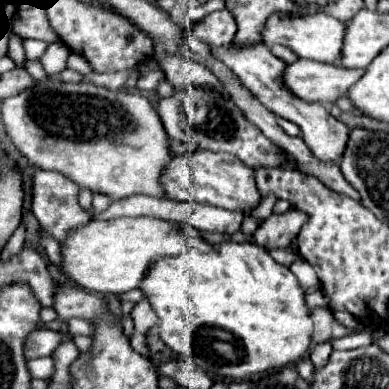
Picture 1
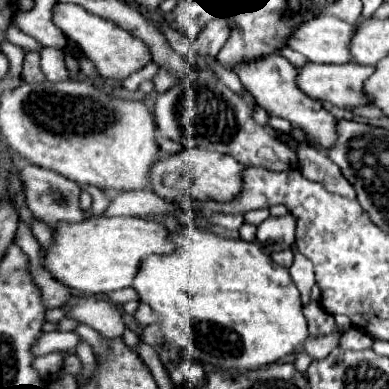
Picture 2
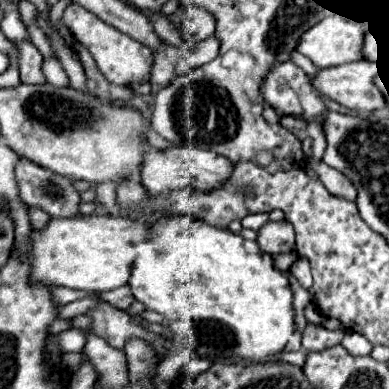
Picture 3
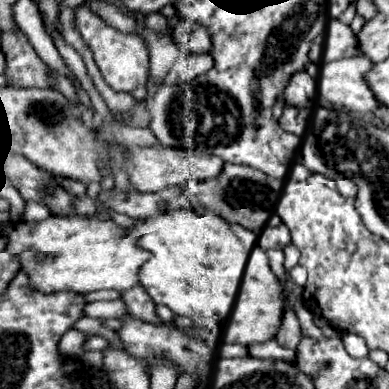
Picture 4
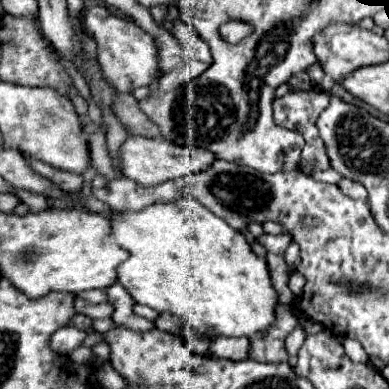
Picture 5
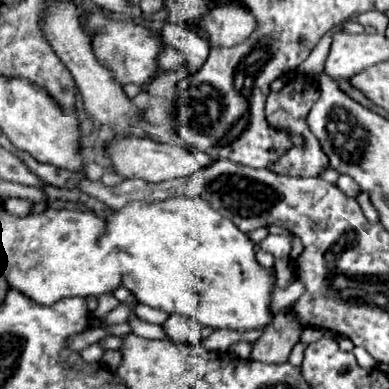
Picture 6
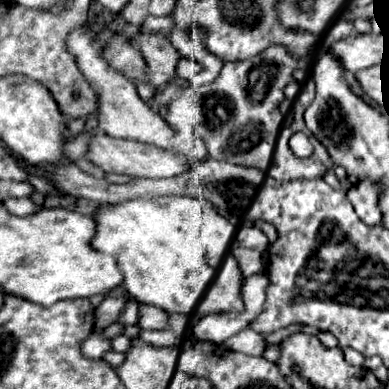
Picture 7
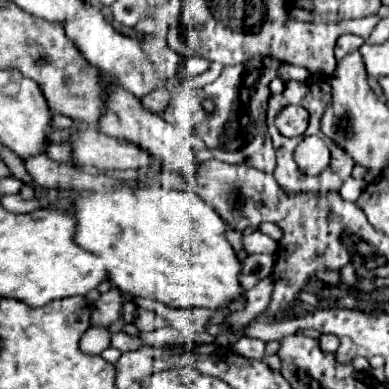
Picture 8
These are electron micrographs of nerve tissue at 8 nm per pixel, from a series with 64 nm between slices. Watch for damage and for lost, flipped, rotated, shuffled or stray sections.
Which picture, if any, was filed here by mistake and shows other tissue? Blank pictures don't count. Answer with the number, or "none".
none

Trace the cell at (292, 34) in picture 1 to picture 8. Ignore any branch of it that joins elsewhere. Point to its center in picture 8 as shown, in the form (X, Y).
(380, 61)

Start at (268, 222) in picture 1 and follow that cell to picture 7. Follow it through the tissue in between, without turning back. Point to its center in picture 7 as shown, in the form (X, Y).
(250, 237)

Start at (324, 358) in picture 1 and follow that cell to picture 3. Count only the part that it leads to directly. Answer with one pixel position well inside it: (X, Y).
(315, 339)

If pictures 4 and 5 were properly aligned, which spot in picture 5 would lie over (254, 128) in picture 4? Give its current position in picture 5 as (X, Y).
(249, 124)

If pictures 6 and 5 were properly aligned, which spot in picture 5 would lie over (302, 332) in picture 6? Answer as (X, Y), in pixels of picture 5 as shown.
(295, 329)

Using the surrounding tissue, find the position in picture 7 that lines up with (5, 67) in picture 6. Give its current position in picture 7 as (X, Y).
(16, 72)

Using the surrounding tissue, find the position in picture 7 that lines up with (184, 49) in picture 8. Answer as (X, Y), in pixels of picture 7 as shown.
(188, 51)

